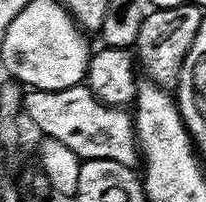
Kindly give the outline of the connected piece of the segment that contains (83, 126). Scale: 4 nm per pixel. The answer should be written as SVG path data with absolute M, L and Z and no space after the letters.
M84 85L58 91L29 89L24 93L25 111L30 121L42 131L42 136L63 141L63 145L67 145L67 149L71 149L71 153L83 161L103 158L132 169L138 166L137 131L133 128L133 115L128 110L101 103L95 93L91 93L91 89Z

